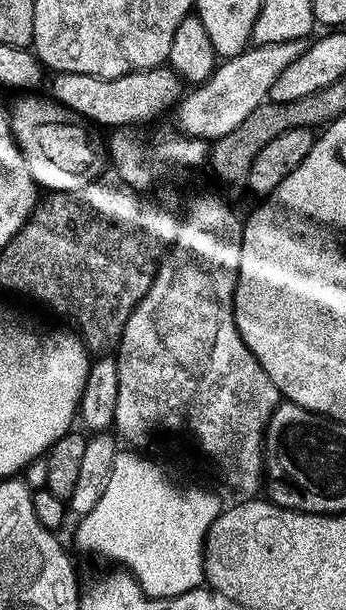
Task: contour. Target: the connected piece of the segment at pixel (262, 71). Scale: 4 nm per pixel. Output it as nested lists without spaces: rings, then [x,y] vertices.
[[[298,38],[295,41],[283,41],[281,44],[250,47],[238,56],[224,59],[215,72],[208,75],[206,81],[188,89],[177,103],[179,122],[192,138],[214,140],[229,136],[241,124],[245,124],[249,112],[263,102],[268,101],[271,87],[277,76],[285,72],[293,61],[300,59],[310,46],[310,39]]]

